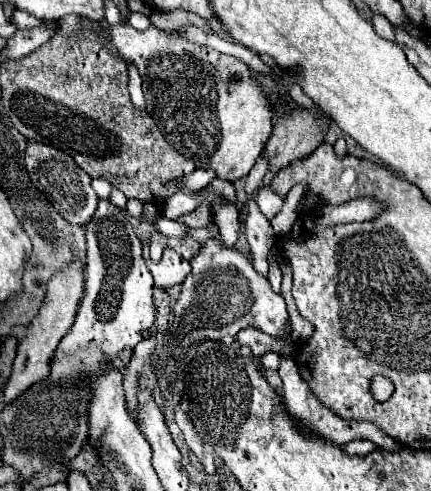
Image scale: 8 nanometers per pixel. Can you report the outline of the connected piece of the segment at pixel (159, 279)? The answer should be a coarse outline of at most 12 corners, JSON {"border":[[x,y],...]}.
{"border":[[143,243],[143,258],[156,287],[182,285],[190,263],[166,249],[158,263],[150,259],[150,244]]}

